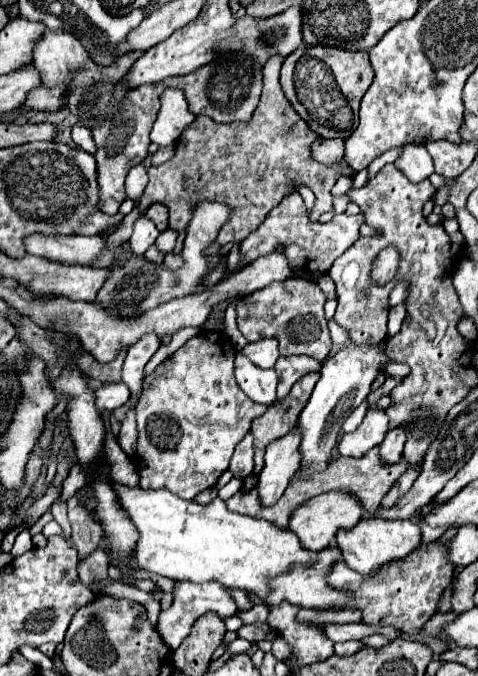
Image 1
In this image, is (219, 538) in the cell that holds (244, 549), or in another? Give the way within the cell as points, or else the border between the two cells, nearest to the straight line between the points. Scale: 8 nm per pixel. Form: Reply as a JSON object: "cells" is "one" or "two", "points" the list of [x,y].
{"cells":"one","points":[[243,551]]}

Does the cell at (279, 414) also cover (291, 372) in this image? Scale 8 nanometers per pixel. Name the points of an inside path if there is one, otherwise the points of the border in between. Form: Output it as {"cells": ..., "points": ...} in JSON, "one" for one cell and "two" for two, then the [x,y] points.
{"cells":"two","points":[[276,403],[281,402],[281,400],[287,397],[293,384],[301,376],[309,374],[309,372],[319,373]]}

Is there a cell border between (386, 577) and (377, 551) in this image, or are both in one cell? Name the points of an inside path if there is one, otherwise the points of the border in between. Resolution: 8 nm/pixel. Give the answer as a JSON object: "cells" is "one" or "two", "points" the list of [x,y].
{"cells":"two","points":[[355,570],[362,575],[371,575],[374,571],[378,571],[380,567],[388,565],[389,562],[406,558],[408,555]]}

